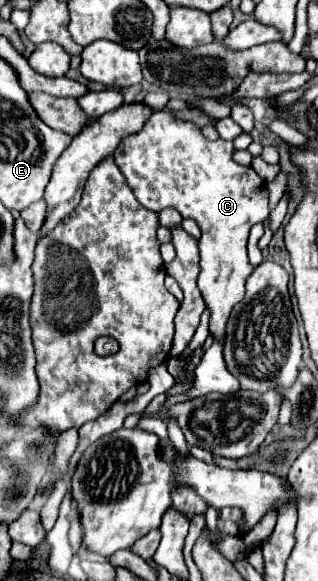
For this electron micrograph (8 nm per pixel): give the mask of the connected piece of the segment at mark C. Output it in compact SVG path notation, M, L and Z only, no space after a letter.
M152 112L150 120L146 120L144 128L136 134L126 136L114 152L114 160L122 174L128 180L134 196L148 210L160 212L164 208L176 208L184 218L194 218L202 230L200 238L200 276L198 288L204 296L204 302L210 310L210 334L214 340L224 342L226 322L232 308L244 298L244 284L254 266L248 260L246 242L248 232L256 222L264 222L270 214L268 210L268 190L264 188L264 180L246 166L240 166L232 160L234 144L226 140L210 142L202 136L200 128L188 120L176 118L172 112Z

